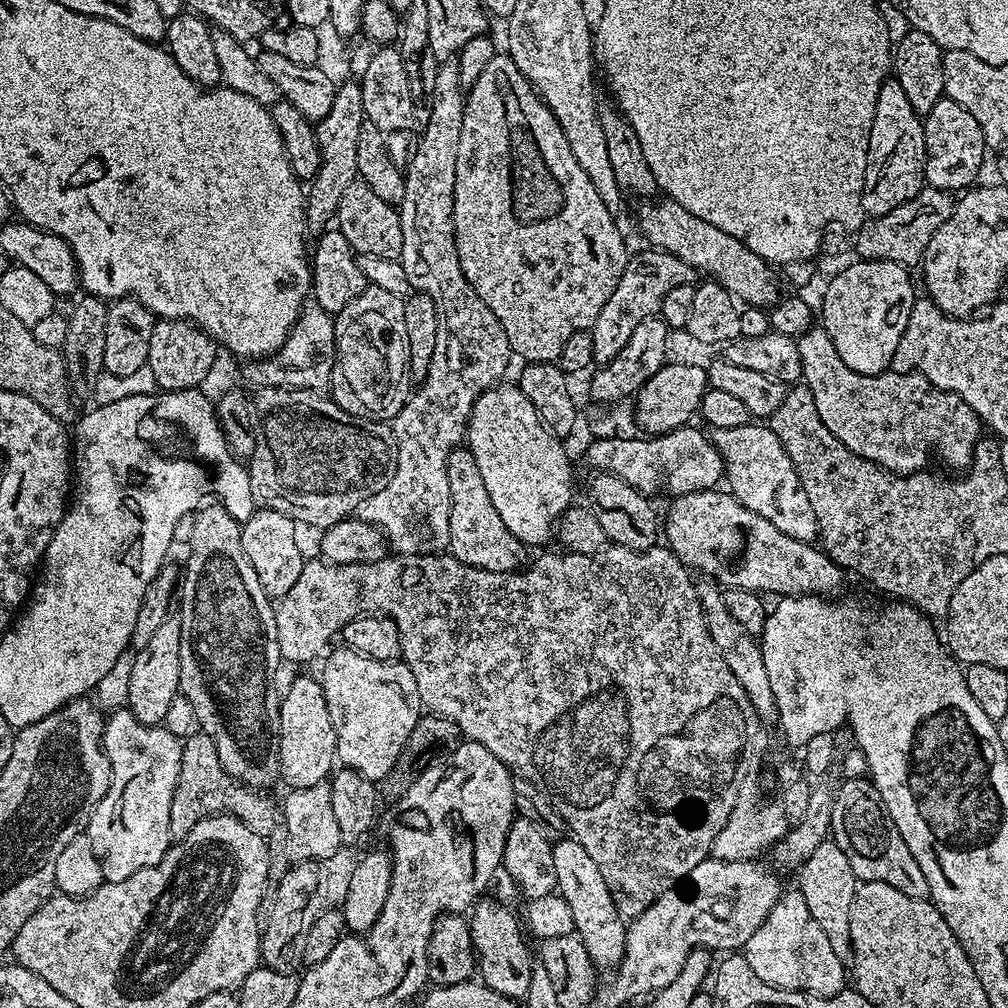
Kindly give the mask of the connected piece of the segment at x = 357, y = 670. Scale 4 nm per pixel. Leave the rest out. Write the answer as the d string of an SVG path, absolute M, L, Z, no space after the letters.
M340 648L329 658L322 687L336 735L337 761L365 779L379 782L398 762L410 738L410 730L416 725L418 704L410 695L414 683L407 666L400 662L383 664L380 660L371 660L371 655L357 651Z

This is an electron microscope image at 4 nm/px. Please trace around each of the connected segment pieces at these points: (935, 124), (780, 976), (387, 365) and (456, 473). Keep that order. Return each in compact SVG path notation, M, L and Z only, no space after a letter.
M941 98L938 102L934 102L934 110L926 113L922 123L925 185L929 188L941 188L943 192L949 194L959 193L975 185L976 175L980 172L980 163L984 160L984 152L986 153L986 145L982 130L978 122L974 122L970 112L962 110L958 102Z
M799 890L785 891L766 914L762 926L742 946L742 959L763 984L783 992L802 992L806 996L827 998L846 988L846 964L834 954L818 922L810 918L806 898Z
M369 286L350 302L350 306L334 316L334 323L336 361L330 385L333 402L342 411L364 420L395 420L410 396L406 375L409 371L408 346L404 343L404 300Z
M466 446L453 447L449 452L448 481L450 482L450 518L447 547L451 555L461 564L467 565L469 569L483 570L488 574L515 573L521 567L520 556L516 553L518 541L508 533L506 526L498 518L498 512L494 510L490 496L486 494L482 474L478 474L474 454Z

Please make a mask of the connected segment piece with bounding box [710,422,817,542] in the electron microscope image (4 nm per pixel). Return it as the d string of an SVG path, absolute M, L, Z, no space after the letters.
M749 422L741 428L714 428L710 441L724 460L725 483L736 500L773 525L780 534L803 542L817 535L816 519L806 490L793 470L786 450L778 442L771 427Z

